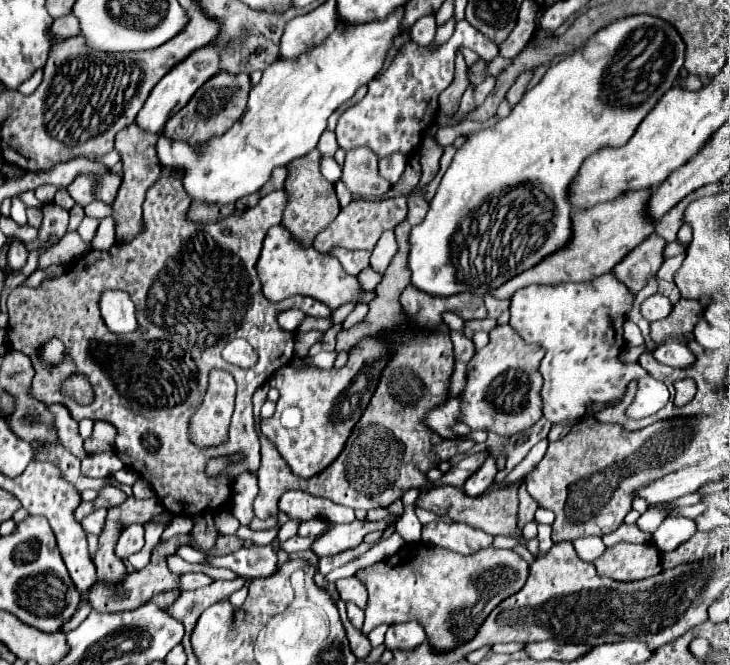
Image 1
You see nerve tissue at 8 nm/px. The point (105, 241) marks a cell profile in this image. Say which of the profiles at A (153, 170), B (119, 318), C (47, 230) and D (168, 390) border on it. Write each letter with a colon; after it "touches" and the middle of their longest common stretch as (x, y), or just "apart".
A: touches (115, 228)
B: apart
C: apart
D: touches (104, 250)

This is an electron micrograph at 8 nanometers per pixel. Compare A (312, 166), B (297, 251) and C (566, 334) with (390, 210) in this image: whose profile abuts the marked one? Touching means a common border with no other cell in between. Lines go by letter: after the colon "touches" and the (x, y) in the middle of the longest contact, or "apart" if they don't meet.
A: touches (326, 227)
B: touches (318, 250)
C: apart

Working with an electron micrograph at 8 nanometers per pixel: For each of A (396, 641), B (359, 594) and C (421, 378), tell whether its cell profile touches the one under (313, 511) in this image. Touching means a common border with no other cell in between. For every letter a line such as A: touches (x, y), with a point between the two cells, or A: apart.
A: apart
B: apart
C: touches (314, 496)

